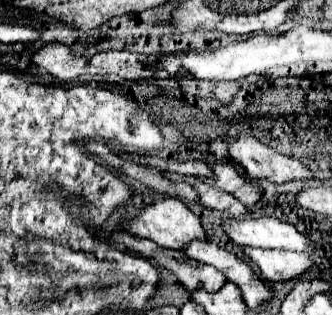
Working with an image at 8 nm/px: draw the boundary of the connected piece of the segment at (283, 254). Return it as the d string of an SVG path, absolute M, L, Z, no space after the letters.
M244 247L244 255L252 265L256 265L264 279L270 283L290 281L302 277L306 271L316 267L316 263L306 253L296 251L272 251L272 249L252 249Z

